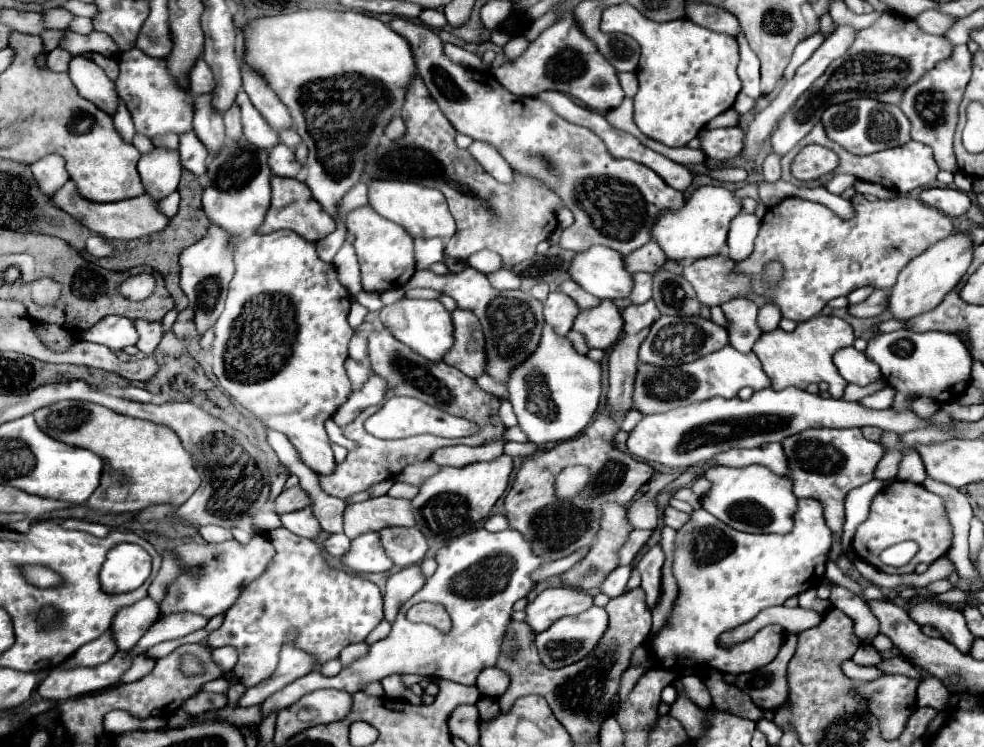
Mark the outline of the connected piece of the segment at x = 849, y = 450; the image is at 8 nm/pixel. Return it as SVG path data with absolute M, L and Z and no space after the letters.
M809 429L785 439L783 449L793 473L793 493L799 499L813 497L823 505L827 527L833 531L829 561L836 561L841 551L841 533L845 523L843 499L851 489L861 487L875 477L877 463L885 455L885 449L875 441L867 441L861 435L861 429Z

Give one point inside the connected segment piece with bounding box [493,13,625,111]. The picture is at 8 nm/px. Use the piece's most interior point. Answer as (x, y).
(561, 58)

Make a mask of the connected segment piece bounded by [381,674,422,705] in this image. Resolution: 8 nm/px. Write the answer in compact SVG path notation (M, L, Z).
M393 674L384 678L381 681L381 685L383 686L385 696L389 699L403 698L403 700L407 700L414 705L422 704L421 697L415 695L411 687L403 683L401 674Z

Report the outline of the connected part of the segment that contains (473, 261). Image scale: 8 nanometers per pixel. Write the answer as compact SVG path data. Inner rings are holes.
M479 251L477 255L471 255L467 259L467 265L471 265L473 269L477 269L481 273L491 273L491 271L503 267L501 257L497 253L491 253L491 251Z

